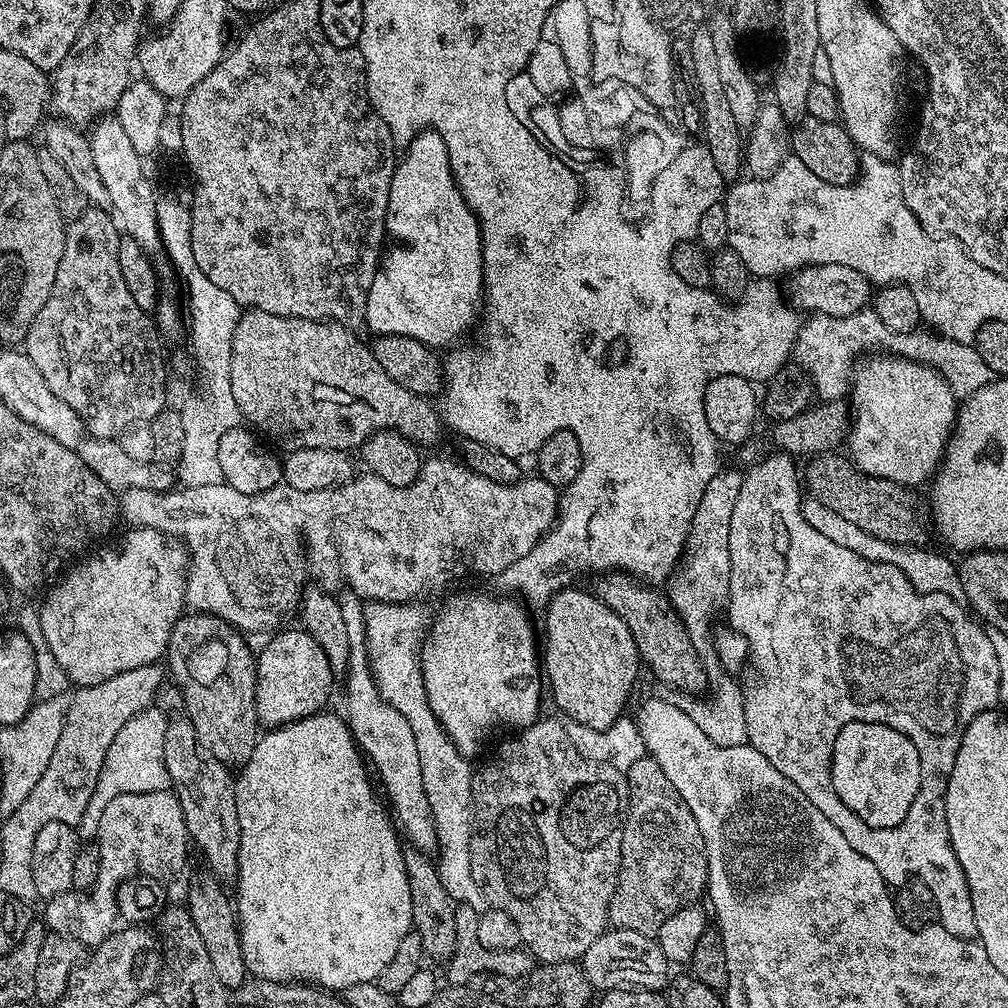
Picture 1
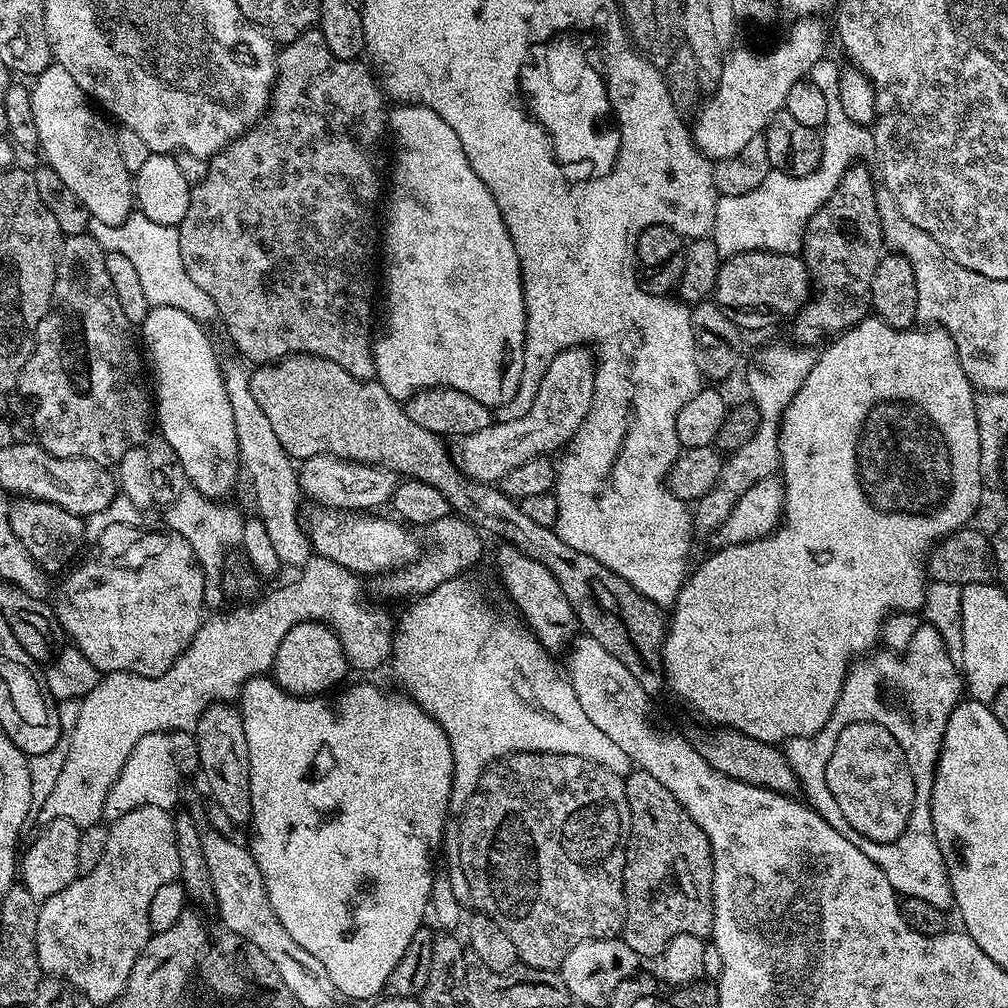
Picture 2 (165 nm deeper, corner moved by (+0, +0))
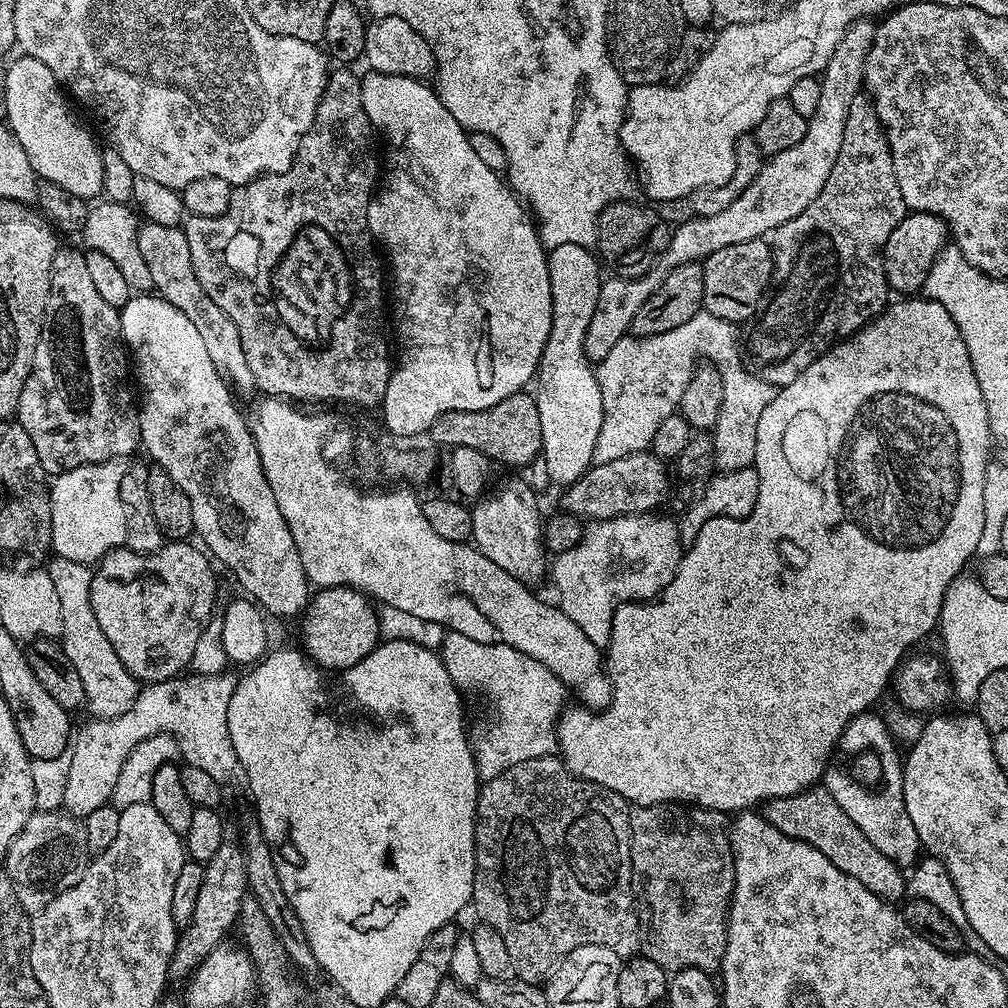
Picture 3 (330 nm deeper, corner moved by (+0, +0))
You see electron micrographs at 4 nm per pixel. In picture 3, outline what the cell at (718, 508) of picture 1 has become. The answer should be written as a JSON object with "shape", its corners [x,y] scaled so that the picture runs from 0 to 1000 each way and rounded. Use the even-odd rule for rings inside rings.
{"shape":[[[695,308],[685,319],[669,323],[669,327],[648,333],[624,331],[609,339],[605,351],[589,365],[596,385],[599,414],[587,460],[603,459],[627,448],[640,447],[655,426],[655,420],[665,412],[663,401],[674,402],[687,366],[697,355],[712,366],[718,388],[712,419],[704,429],[706,459],[715,469],[747,463],[752,415],[756,415],[756,407],[770,394],[771,386],[755,377],[749,368],[738,366],[734,345],[730,342],[730,329],[731,322]]]}

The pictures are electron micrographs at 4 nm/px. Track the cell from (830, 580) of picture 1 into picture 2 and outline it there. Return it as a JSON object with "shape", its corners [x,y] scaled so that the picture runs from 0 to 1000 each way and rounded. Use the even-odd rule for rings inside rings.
{"shape":[[[917,621],[917,623],[908,624],[900,646],[896,649],[882,645],[869,645],[850,654],[842,662],[837,674],[839,685],[845,685],[845,681],[849,681],[849,677],[845,677],[847,671],[857,671],[857,675],[851,677],[853,683],[863,681],[863,685],[879,685],[885,688],[893,688],[895,692],[891,692],[891,694],[897,694],[899,700],[907,700],[907,702],[901,702],[901,704],[905,704],[905,706],[901,706],[901,710],[905,710],[905,718],[907,718],[905,720],[901,716],[901,722],[903,722],[901,728],[907,730],[905,736],[909,736],[909,738],[903,738],[903,734],[901,734],[901,757],[905,760],[909,785],[913,793],[909,794],[909,806],[904,810],[901,821],[897,821],[897,825],[892,825],[891,835],[889,837],[887,835],[881,835],[881,837],[865,835],[859,829],[851,827],[849,823],[843,823],[833,808],[831,800],[819,788],[817,773],[814,773],[816,759],[813,760],[813,766],[806,766],[806,762],[810,760],[810,752],[815,752],[816,745],[822,737],[821,726],[823,724],[816,722],[814,726],[810,726],[806,730],[790,730],[781,735],[776,742],[778,751],[794,774],[794,786],[802,789],[801,797],[809,802],[815,813],[823,815],[823,819],[827,819],[827,823],[831,823],[831,827],[835,827],[835,831],[843,831],[843,835],[847,835],[847,839],[851,839],[851,843],[855,843],[855,847],[859,847],[859,851],[863,851],[873,860],[875,867],[879,867],[887,884],[894,890],[919,891],[919,895],[923,895],[923,899],[931,899],[938,903],[943,902],[946,897],[944,880],[940,874],[940,864],[938,855],[935,851],[935,843],[931,843],[931,835],[927,831],[923,792],[929,771],[929,757],[933,751],[933,741],[938,728],[938,716],[942,716],[942,708],[958,687],[953,664],[940,652],[936,633],[930,625],[924,621]]]}

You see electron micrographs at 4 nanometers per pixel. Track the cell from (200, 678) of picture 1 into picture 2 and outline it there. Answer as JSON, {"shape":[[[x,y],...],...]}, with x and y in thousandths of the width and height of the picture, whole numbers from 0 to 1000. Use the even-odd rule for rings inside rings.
{"shape":[[[211,696],[198,710],[192,729],[199,748],[197,765],[210,785],[209,793],[236,819],[250,815],[250,793],[248,792],[248,744],[244,740],[244,724],[238,711],[237,701],[226,696]]]}

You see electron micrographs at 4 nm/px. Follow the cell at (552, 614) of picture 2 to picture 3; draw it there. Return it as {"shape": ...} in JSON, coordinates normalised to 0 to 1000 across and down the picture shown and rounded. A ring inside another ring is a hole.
{"shape":[[[504,476],[500,482],[493,488],[492,492],[487,490],[471,497],[467,505],[468,510],[468,534],[467,539],[478,551],[486,554],[490,562],[498,562],[502,569],[514,573],[520,579],[532,581],[536,574],[542,571],[542,545],[538,535],[538,514],[536,508],[532,505],[532,496],[528,493],[528,484],[524,480],[519,480],[516,476]]]}

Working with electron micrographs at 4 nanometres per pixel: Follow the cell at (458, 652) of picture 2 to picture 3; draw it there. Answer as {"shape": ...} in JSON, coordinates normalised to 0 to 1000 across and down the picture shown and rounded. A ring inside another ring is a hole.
{"shape":[[[444,625],[440,628],[440,638],[435,644],[446,673],[457,684],[465,683],[468,687],[477,687],[484,697],[484,706],[488,711],[484,718],[476,722],[473,730],[467,731],[468,750],[472,753],[472,767],[477,775],[494,772],[498,764],[506,764],[506,760],[514,760],[514,756],[522,756],[526,752],[547,750],[553,745],[552,717],[562,701],[560,687],[562,680],[550,668],[542,665],[538,657],[526,653],[526,649],[518,649],[518,645],[510,645],[501,639],[479,639],[470,637],[470,633],[462,633],[458,629]]]}

